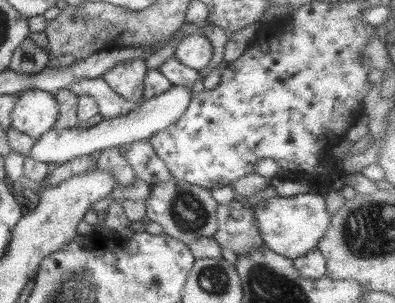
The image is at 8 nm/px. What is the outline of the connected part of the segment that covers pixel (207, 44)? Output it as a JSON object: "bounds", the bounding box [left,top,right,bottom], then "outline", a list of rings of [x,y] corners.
{"bounds":[174,33,213,71],"outline":[[[204,33],[183,37],[174,54],[181,63],[196,71],[205,68],[213,58],[213,46]]]}

